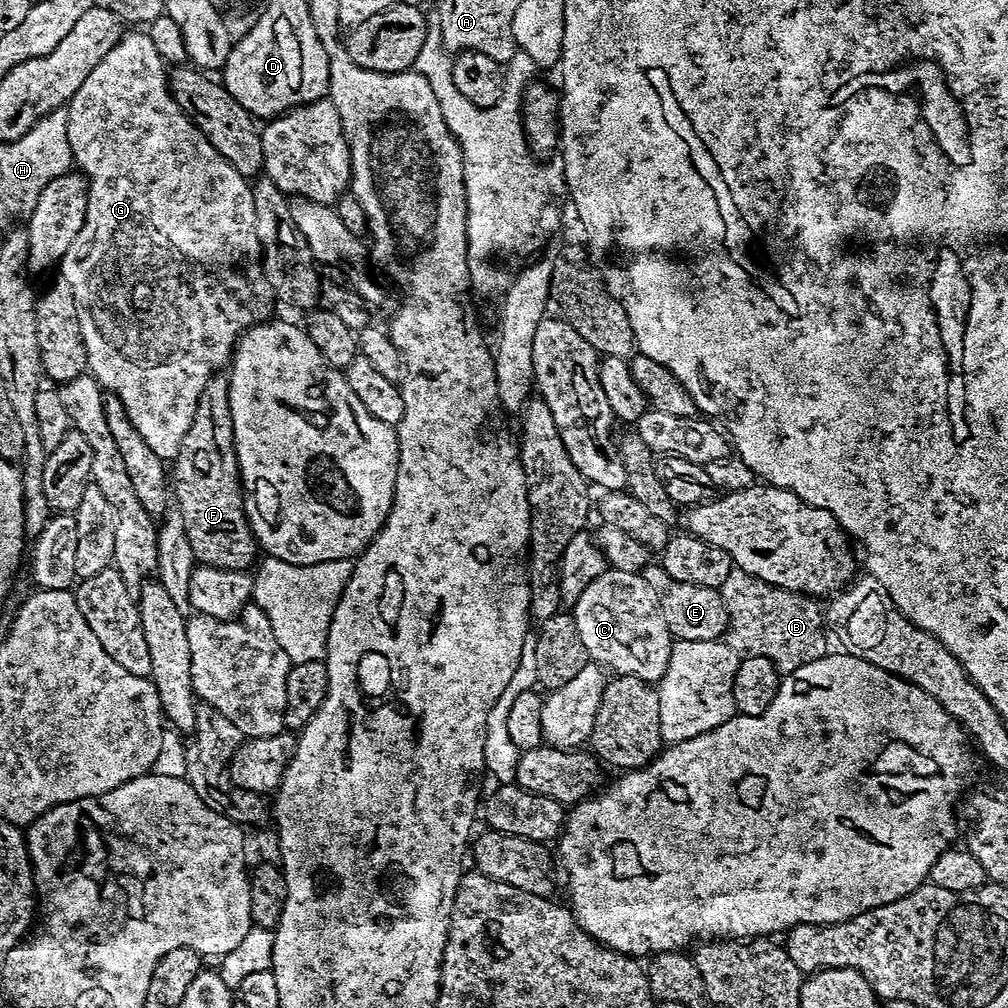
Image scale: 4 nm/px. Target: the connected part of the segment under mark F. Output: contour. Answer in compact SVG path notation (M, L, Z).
M213 375L212 381L204 387L198 398L198 406L194 410L194 422L186 432L180 453L176 455L170 468L170 484L174 489L175 507L180 507L177 508L178 515L184 519L186 534L190 538L190 550L194 550L197 561L210 568L251 569L252 559L254 559L253 564L257 559L258 545L244 512L246 493L240 479L240 467L236 457L234 426L228 401L228 381L223 375Z

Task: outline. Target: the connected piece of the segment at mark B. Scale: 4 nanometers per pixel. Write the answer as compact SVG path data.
M733 567L730 578L718 591L728 610L726 643L741 657L770 658L770 662L774 662L781 673L791 674L794 670L798 670L798 666L828 655L830 645L828 645L828 636L824 633L826 616L822 608L816 605L819 603L813 597L779 588L770 582L762 582L762 578L754 574L746 574L746 570L737 567Z

